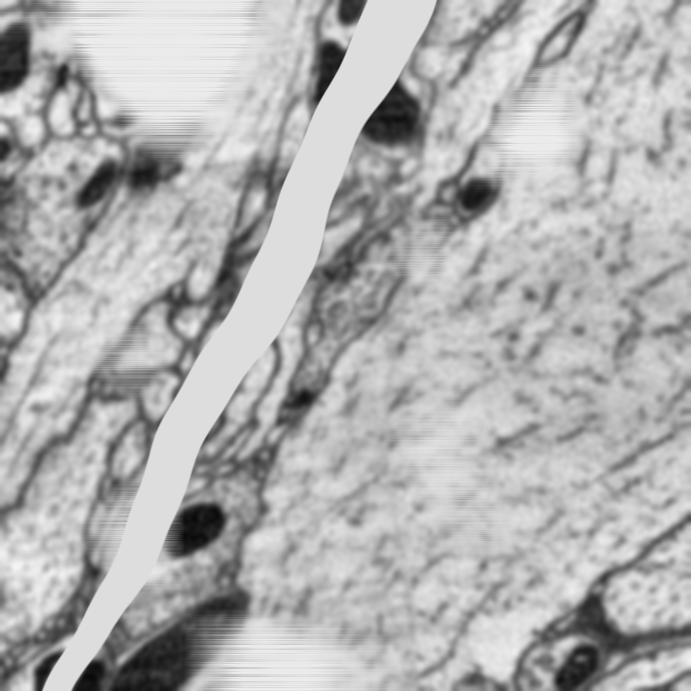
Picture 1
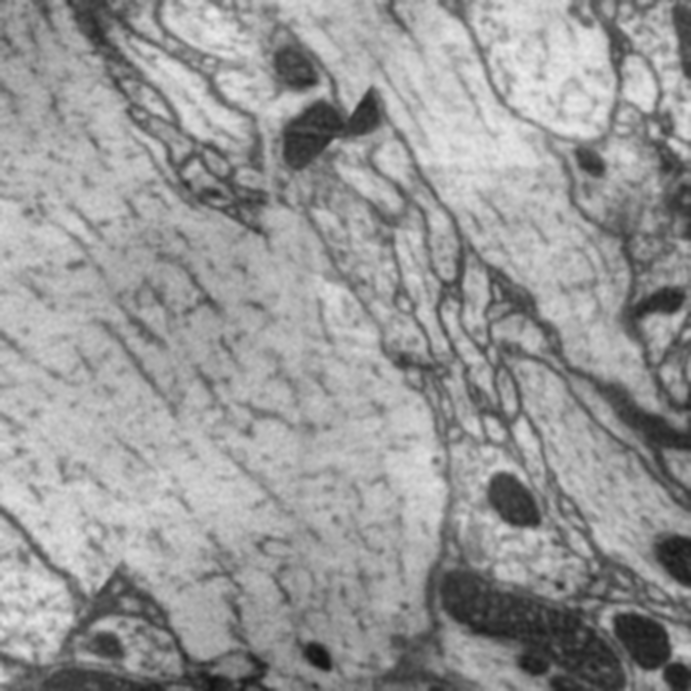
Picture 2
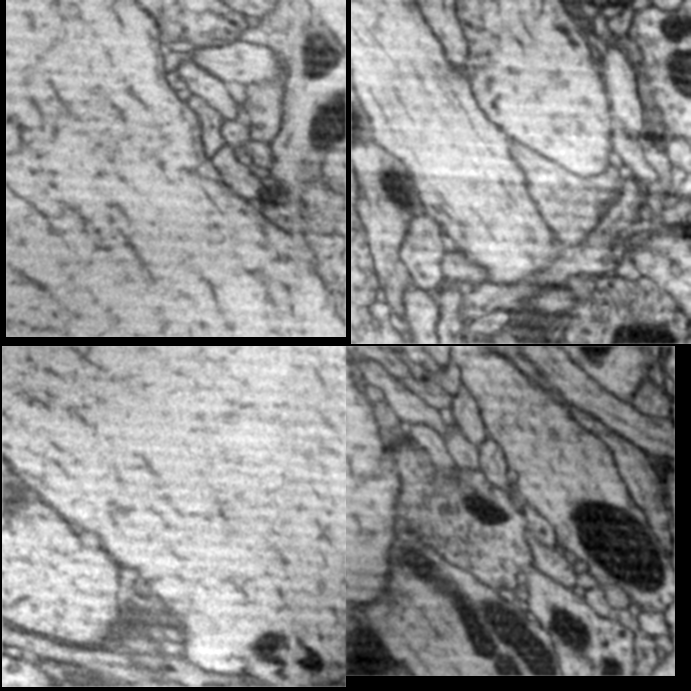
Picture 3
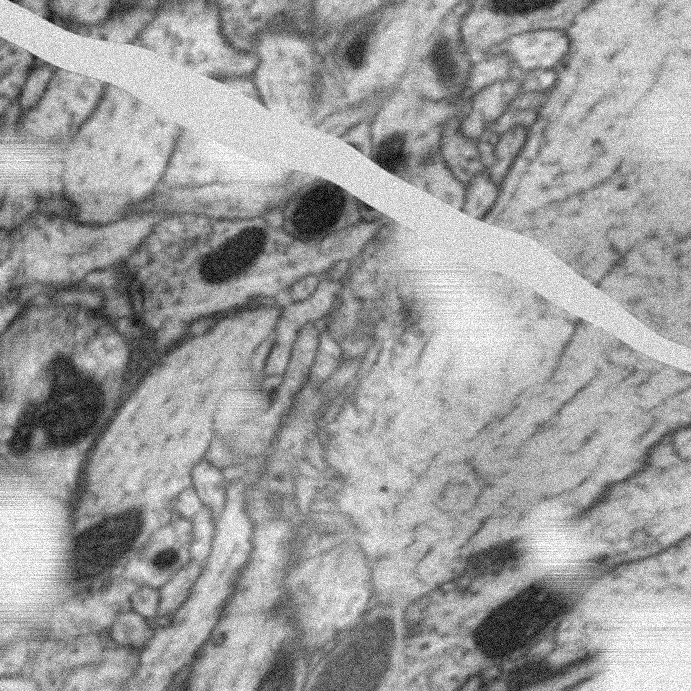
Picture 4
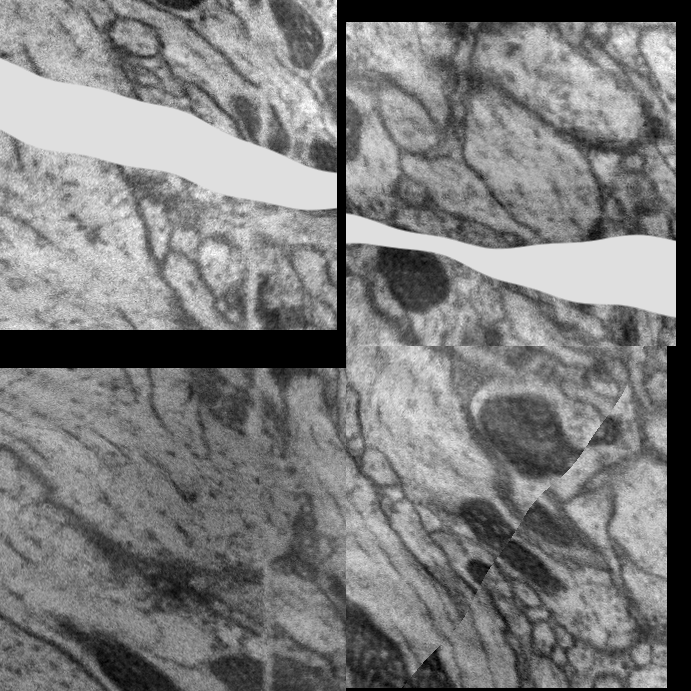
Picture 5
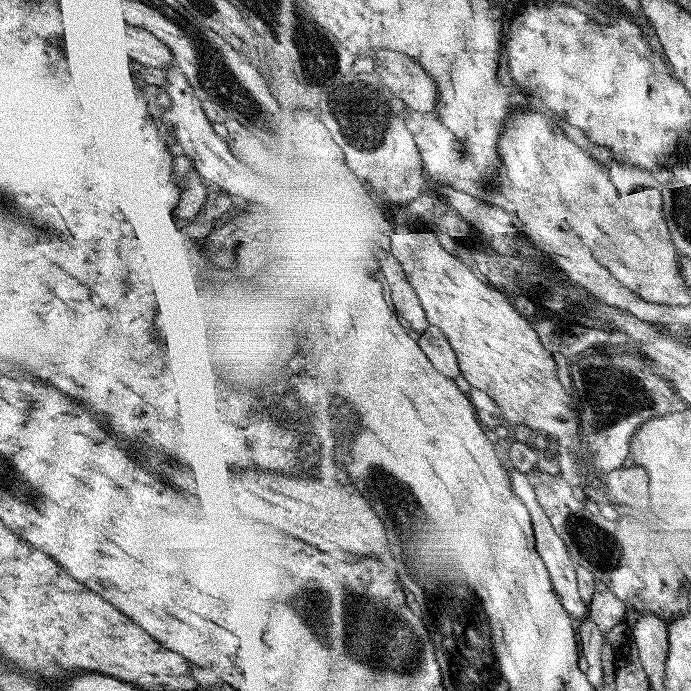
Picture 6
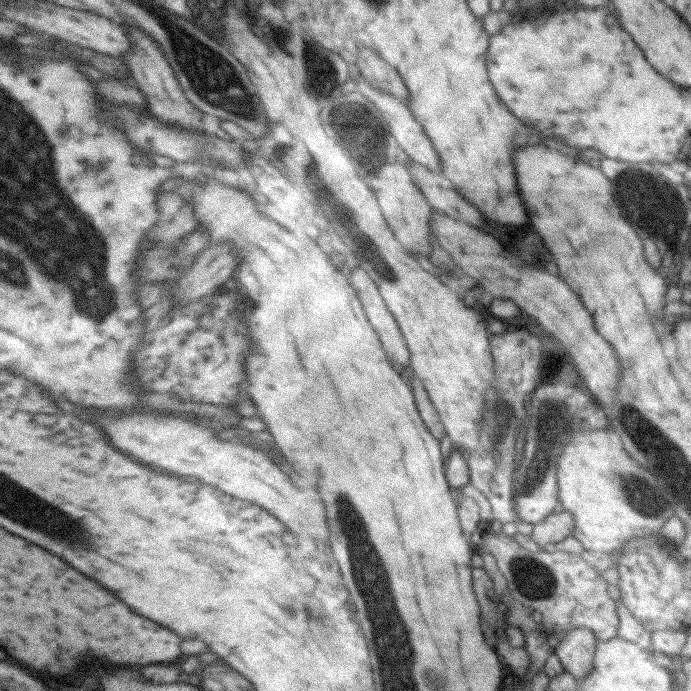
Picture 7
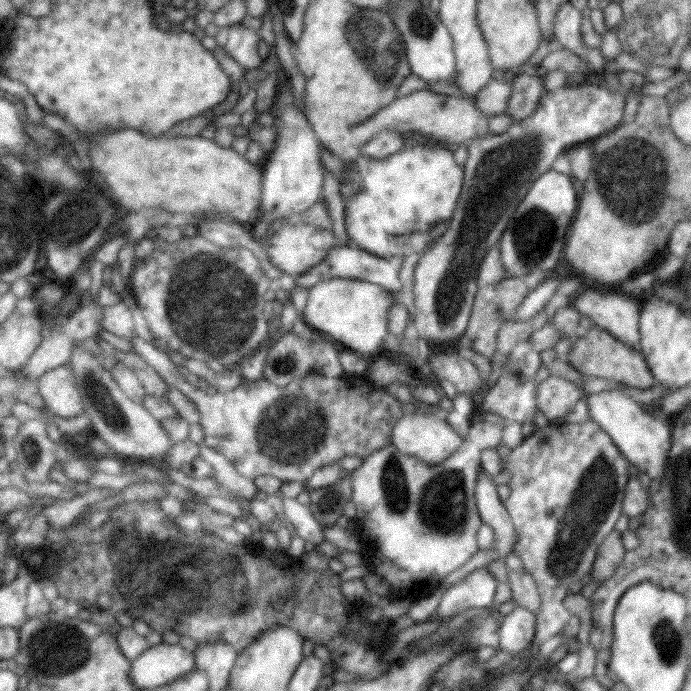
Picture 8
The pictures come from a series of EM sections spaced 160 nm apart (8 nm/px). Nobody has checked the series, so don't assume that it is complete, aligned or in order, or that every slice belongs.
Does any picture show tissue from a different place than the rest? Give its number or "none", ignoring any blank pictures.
8

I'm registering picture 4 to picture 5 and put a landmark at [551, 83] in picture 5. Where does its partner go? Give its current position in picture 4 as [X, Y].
[84, 94]

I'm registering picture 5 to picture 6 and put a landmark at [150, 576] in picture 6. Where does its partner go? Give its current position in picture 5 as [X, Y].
[109, 637]

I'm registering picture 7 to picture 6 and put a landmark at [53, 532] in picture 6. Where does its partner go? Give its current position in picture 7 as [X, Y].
[46, 533]

